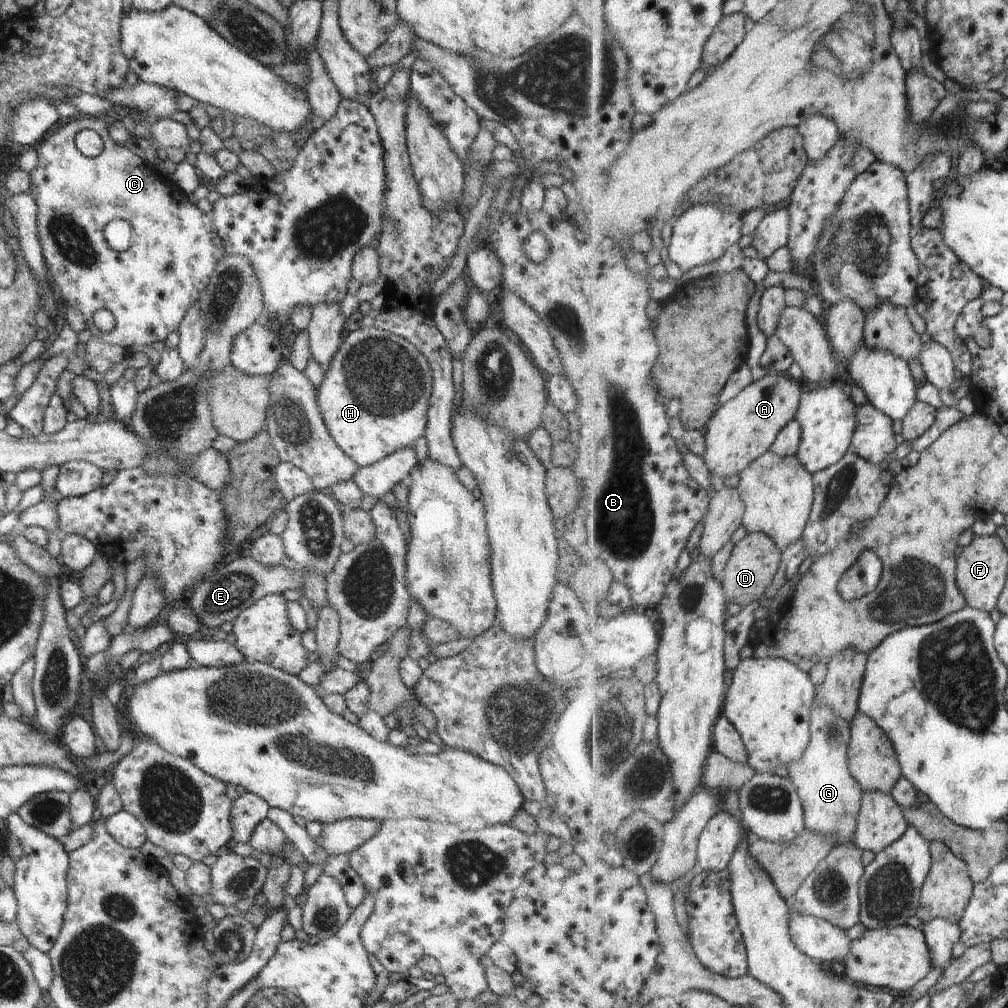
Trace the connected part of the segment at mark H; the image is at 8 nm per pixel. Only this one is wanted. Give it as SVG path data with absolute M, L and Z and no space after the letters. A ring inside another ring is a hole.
M357 323L352 324L352 330L340 343L336 352L332 355L329 368L323 371L324 376L322 382L315 389L316 402L321 410L321 417L324 424L330 433L330 436L334 439L334 442L338 445L338 448L342 449L342 452L349 456L359 467L365 467L387 456L390 456L393 452L399 451L401 448L414 446L416 440L421 439L426 434L427 423L427 408L431 395L432 386L432 371L429 362L426 357L413 345L409 340L404 337L389 333L388 331L381 331L379 328L370 327L362 329Z

